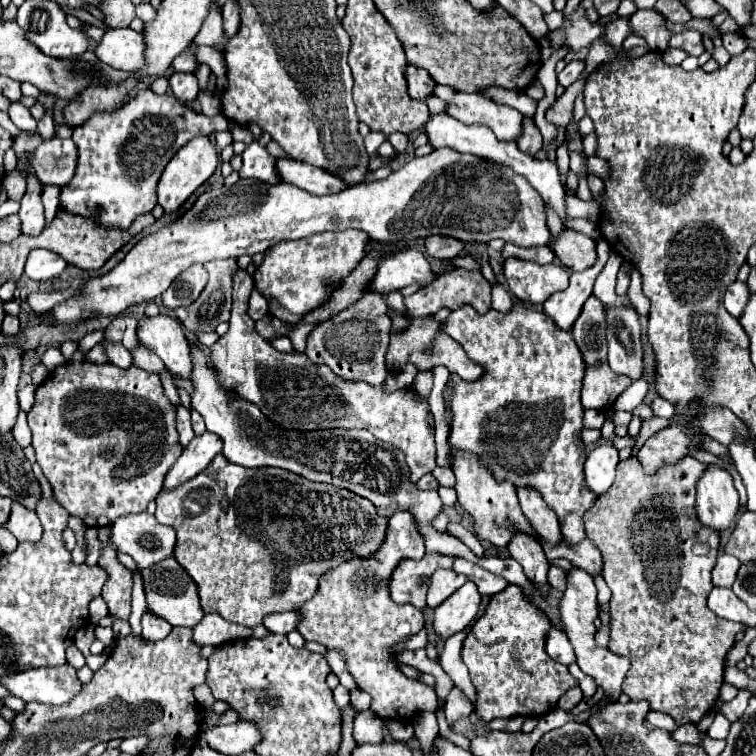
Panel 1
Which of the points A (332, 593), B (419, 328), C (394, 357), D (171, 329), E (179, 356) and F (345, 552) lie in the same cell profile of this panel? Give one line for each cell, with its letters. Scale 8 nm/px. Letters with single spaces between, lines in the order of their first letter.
A
B C
D E
F

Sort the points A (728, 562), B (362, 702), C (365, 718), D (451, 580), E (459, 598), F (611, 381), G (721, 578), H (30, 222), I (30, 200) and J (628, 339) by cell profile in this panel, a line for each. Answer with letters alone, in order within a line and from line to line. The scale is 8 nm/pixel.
A G
B
C
D
E
F
H I
J

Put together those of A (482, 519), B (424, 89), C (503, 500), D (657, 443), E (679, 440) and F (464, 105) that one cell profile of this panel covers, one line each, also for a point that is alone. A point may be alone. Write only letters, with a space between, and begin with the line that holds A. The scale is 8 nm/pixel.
A C
B
D E
F

